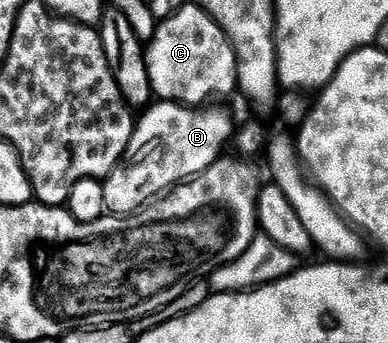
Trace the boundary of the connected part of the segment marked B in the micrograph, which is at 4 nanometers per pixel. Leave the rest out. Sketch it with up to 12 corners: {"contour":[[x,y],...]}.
{"contour":[[154,102],[102,186],[145,208],[219,160],[234,124],[214,106]]}

